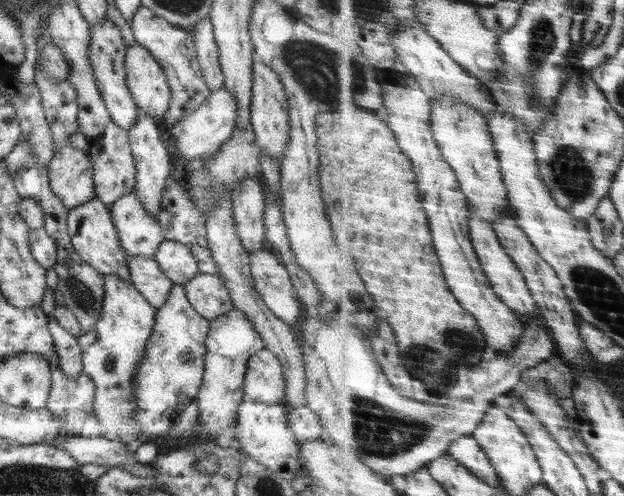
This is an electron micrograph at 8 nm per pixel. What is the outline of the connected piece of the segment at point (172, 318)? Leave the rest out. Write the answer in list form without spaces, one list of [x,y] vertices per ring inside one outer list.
[[[174,285],[166,297],[166,302],[156,309],[153,331],[150,338],[146,339],[145,351],[133,378],[133,395],[135,396],[136,410],[138,410],[134,421],[136,421],[136,425],[140,426],[142,438],[144,437],[146,440],[153,440],[164,435],[171,428],[172,423],[179,419],[183,410],[196,399],[205,369],[205,338],[209,331],[209,320],[200,316],[191,307],[183,285]]]

